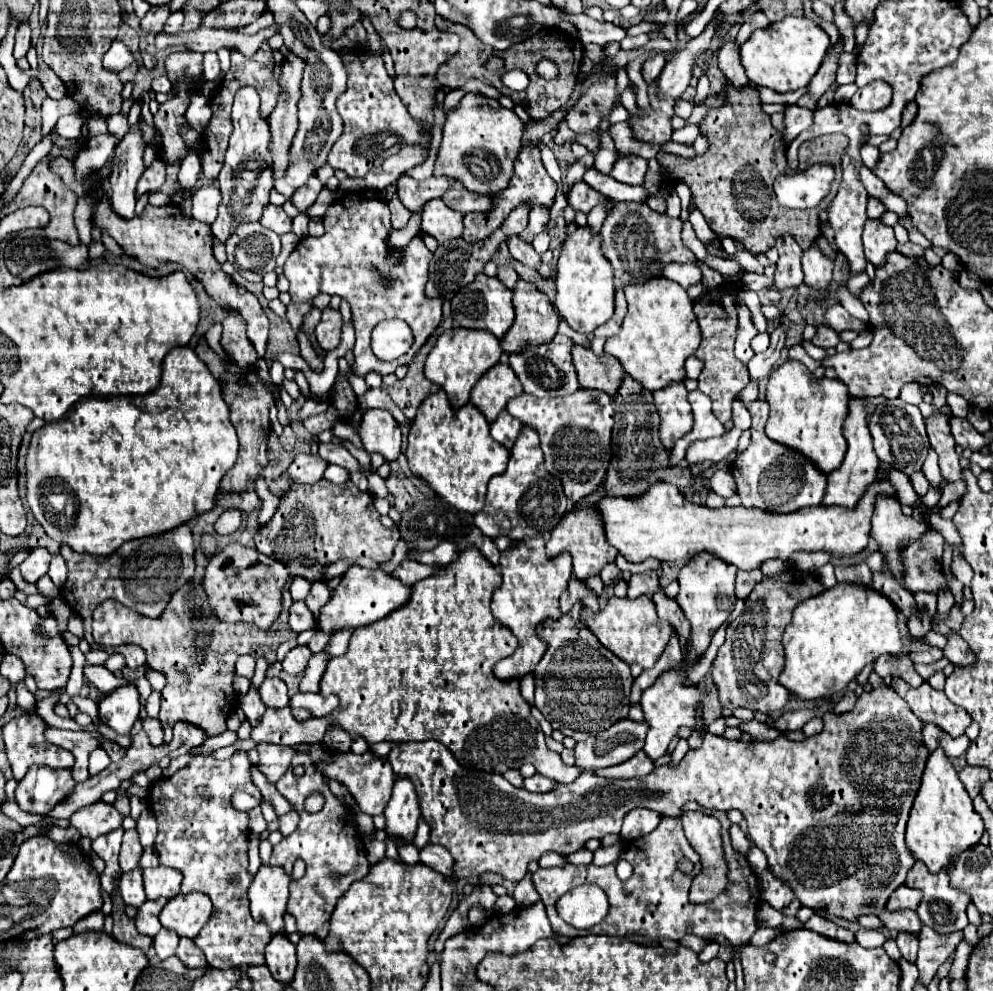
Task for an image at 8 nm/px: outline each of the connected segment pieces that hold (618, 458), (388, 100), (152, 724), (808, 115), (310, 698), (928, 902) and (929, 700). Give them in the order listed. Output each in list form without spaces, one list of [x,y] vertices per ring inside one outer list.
[[[624,376],[622,386],[614,398],[614,412],[616,422],[612,430],[612,446],[614,446],[614,460],[610,464],[606,476],[606,488],[610,496],[638,496],[646,490],[646,486],[654,482],[670,482],[678,488],[686,488],[692,480],[690,466],[682,460],[680,466],[668,468],[670,452],[664,450],[658,438],[658,412],[652,402],[652,394],[642,390],[638,382],[630,382]]]
[[[356,50],[342,58],[346,60],[346,68],[350,70],[348,90],[336,102],[338,112],[344,120],[344,134],[332,146],[330,166],[334,170],[344,170],[352,178],[362,178],[370,168],[374,168],[374,162],[384,162],[404,144],[426,144],[428,138],[422,134],[422,126],[410,120],[410,114],[406,106],[402,106],[402,100],[398,98],[394,82],[388,76],[380,56],[368,56],[366,52]]]
[[[146,718],[144,722],[142,722],[142,728],[146,730],[146,734],[150,736],[150,742],[152,744],[162,744],[164,740],[162,740],[162,726],[160,726],[160,722],[158,720],[154,720],[154,718]]]
[[[796,104],[792,106],[786,106],[784,110],[784,130],[782,130],[782,140],[786,142],[786,146],[800,134],[804,132],[806,128],[812,126],[812,110],[806,110],[806,108],[800,108]]]
[[[298,692],[290,698],[290,708],[304,708],[310,712],[310,716],[320,718],[330,714],[338,708],[338,698],[334,696],[322,696],[322,694],[310,694],[310,692]]]
[[[916,862],[908,876],[906,876],[906,882],[904,882],[908,888],[918,888],[922,890],[924,898],[918,906],[918,918],[924,926],[930,926],[934,932],[938,934],[952,934],[952,932],[958,932],[958,930],[964,930],[968,926],[968,918],[966,918],[966,908],[970,904],[970,896],[966,892],[960,892],[960,890],[954,890],[948,886],[948,874],[946,870],[940,870],[938,874],[930,874],[926,870],[926,866],[922,866],[922,862]]]
[[[894,680],[894,690],[908,702],[910,710],[924,722],[924,724],[936,724],[944,732],[948,732],[952,738],[958,738],[964,734],[964,730],[970,726],[972,718],[962,710],[960,706],[954,706],[944,692],[934,690],[928,682],[924,682],[920,688],[912,688],[904,680]]]

